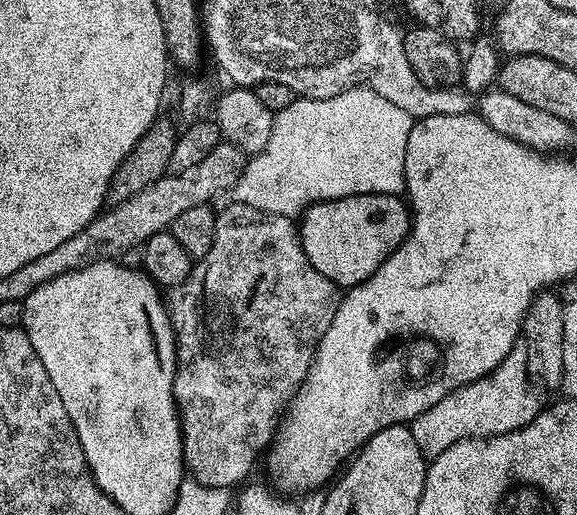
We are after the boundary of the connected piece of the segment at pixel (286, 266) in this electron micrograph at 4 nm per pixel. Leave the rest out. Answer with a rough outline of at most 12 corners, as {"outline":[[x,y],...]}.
{"outline":[[229,203],[168,293],[184,468],[240,486],[343,296]]}

